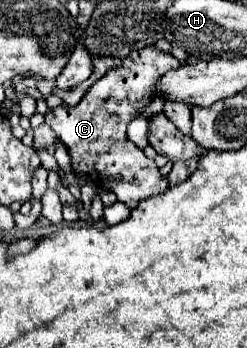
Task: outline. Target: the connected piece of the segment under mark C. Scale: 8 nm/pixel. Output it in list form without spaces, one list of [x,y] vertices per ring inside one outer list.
[[[156,46],[134,50],[134,54],[124,58],[120,68],[108,70],[84,94],[78,106],[58,106],[44,116],[46,124],[68,148],[72,170],[76,174],[88,176],[98,188],[114,192],[128,208],[136,208],[140,200],[162,194],[168,188],[168,180],[160,174],[154,160],[150,160],[126,138],[126,128],[152,102],[156,96],[154,86],[160,82],[160,78],[178,66],[180,62],[172,54],[162,52]]]

